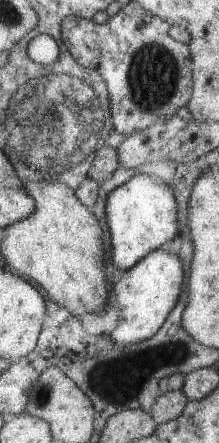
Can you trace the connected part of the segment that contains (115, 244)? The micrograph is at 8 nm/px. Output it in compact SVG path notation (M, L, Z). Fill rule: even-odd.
M137 174L109 194L105 213L117 277L177 235L179 210L176 191L169 184L156 182L149 174Z

